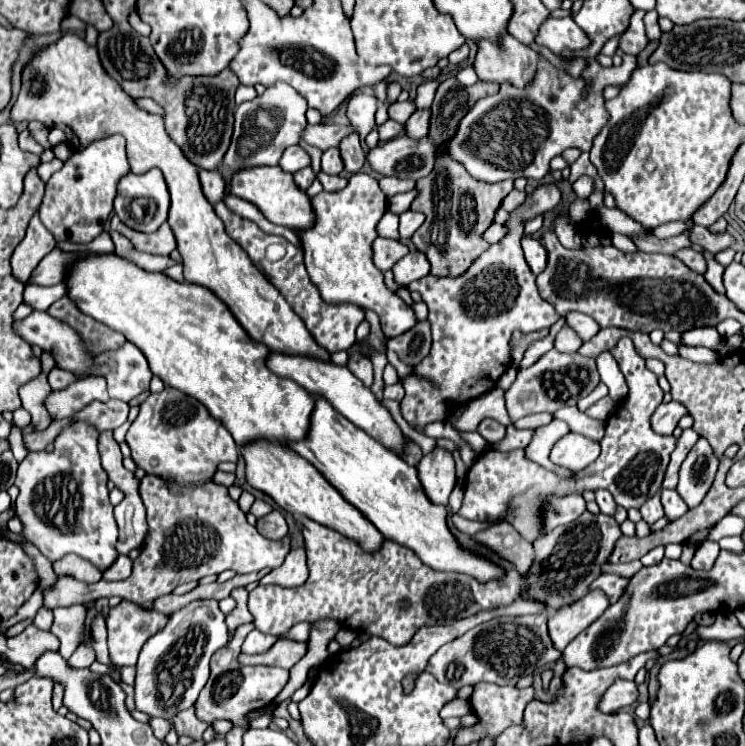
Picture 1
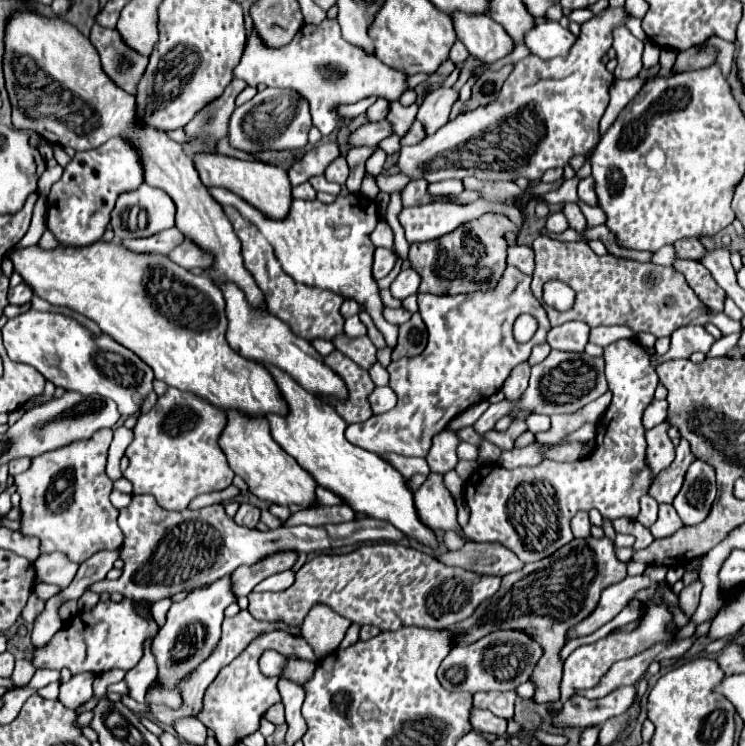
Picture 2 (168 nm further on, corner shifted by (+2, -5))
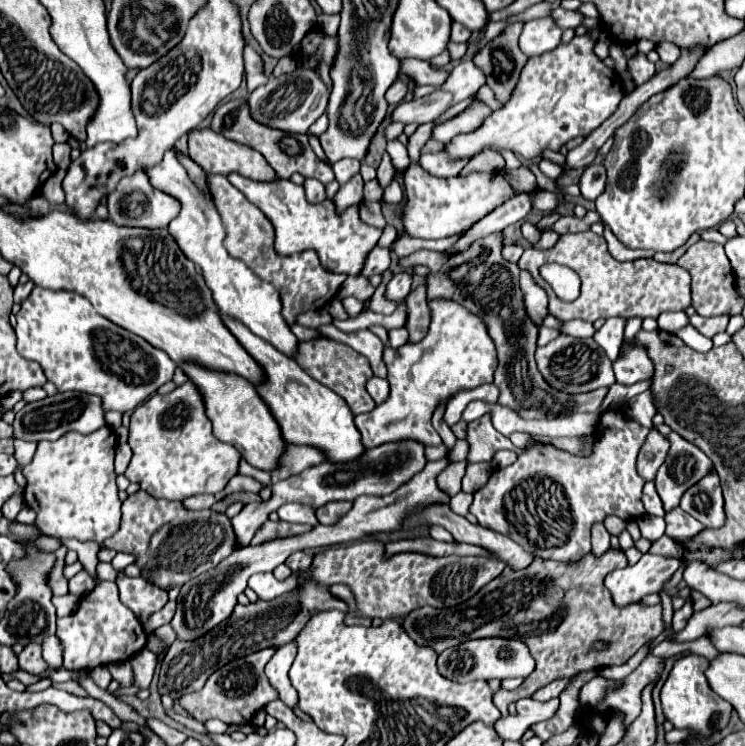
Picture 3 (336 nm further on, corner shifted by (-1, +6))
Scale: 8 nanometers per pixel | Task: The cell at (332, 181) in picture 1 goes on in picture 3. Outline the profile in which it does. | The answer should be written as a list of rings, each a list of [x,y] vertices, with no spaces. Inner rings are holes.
[[[247,96],[245,98],[235,98],[235,100],[229,100],[229,102],[221,104],[215,110],[215,114],[213,114],[211,128],[217,130],[217,132],[221,132],[223,136],[235,140],[235,142],[241,142],[241,144],[245,144],[245,146],[261,152],[263,158],[269,162],[269,166],[275,170],[277,178],[289,180],[291,174],[299,172],[305,178],[317,178],[323,184],[329,184],[331,180],[335,180],[331,166],[325,164],[325,162],[321,162],[315,156],[315,152],[311,150],[309,138],[305,134],[289,134],[289,132],[283,132],[283,130],[277,130],[277,128],[271,128],[271,126],[265,126],[265,124],[257,122],[251,116],[251,112],[249,112]]]

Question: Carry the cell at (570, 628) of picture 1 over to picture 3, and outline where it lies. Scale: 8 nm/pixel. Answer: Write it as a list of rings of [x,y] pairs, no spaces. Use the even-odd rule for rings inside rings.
[[[643,554],[637,566],[627,566],[623,570],[613,570],[605,578],[605,586],[613,594],[617,606],[625,606],[641,600],[647,594],[661,592],[671,576],[679,570],[681,558]]]

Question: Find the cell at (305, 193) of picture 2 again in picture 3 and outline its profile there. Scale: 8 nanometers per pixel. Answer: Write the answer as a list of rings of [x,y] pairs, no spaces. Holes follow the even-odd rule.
[[[305,180],[305,192],[307,192],[307,200],[309,202],[323,202],[325,196],[325,186],[319,180]]]

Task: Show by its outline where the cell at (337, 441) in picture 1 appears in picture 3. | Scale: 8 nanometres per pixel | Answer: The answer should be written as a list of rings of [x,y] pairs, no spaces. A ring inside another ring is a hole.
[[[221,316],[221,318],[223,318],[223,324],[231,330],[231,334],[243,344],[243,348],[261,366],[265,380],[255,388],[261,400],[269,406],[285,442],[321,448],[327,454],[329,462],[345,462],[361,456],[361,450],[363,450],[361,436],[353,424],[353,412],[349,410],[349,406],[341,396],[337,396],[333,390],[329,390],[321,382],[313,380],[307,372],[303,372],[303,368],[293,358],[285,356],[283,352],[277,352],[277,348],[273,348],[269,342],[255,336],[237,318],[231,318],[231,316]]]

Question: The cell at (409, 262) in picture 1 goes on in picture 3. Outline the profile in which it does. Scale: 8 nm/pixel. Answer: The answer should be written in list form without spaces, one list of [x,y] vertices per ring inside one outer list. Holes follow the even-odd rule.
[[[401,272],[401,274],[395,274],[387,284],[385,298],[391,302],[401,302],[409,294],[409,290],[411,290],[411,274]]]

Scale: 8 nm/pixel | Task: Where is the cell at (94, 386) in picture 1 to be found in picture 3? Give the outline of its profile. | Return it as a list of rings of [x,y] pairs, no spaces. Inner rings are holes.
[[[83,392],[53,394],[39,402],[29,402],[23,410],[17,412],[15,422],[13,422],[15,438],[29,440],[29,442],[41,442],[41,440],[57,440],[59,436],[63,436],[69,430],[89,434],[105,424],[103,414],[105,412],[103,412],[101,400],[97,400],[97,396],[85,396]]]

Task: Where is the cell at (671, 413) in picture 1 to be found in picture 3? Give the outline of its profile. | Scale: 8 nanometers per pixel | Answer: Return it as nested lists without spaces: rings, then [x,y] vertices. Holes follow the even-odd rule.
[[[657,430],[649,432],[647,442],[643,444],[639,458],[637,458],[637,472],[645,480],[655,480],[655,474],[667,456],[667,450],[669,450],[667,446],[669,446],[669,442],[665,440],[663,434],[659,434]]]

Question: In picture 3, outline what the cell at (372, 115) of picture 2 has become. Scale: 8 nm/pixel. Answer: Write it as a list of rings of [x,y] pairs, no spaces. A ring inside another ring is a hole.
[[[397,80],[391,88],[389,88],[389,94],[385,94],[385,98],[389,100],[391,106],[397,106],[407,94],[407,82],[405,80]]]

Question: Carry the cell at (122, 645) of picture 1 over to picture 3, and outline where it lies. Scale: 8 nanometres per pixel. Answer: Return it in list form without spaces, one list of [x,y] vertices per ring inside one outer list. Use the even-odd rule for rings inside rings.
[[[101,582],[89,592],[79,608],[65,618],[57,618],[57,638],[65,650],[65,668],[89,670],[95,666],[107,666],[111,662],[129,660],[147,644],[147,634],[137,616],[119,600],[115,582]]]

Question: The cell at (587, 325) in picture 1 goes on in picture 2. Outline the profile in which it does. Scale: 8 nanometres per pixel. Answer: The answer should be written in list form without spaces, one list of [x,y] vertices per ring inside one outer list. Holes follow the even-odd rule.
[[[600,325],[600,327],[590,329],[588,341],[596,343],[600,347],[606,347],[618,339],[630,339],[630,337],[634,337],[634,331],[628,327],[604,327],[604,325]]]

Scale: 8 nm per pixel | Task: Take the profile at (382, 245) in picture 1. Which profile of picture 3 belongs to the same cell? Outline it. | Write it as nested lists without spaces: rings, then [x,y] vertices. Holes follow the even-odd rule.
[[[373,248],[371,252],[369,252],[369,256],[365,258],[365,262],[363,262],[363,268],[361,268],[361,276],[373,276],[373,274],[381,274],[381,272],[385,272],[387,268],[389,268],[389,262],[391,262],[391,258],[389,258],[389,248]]]

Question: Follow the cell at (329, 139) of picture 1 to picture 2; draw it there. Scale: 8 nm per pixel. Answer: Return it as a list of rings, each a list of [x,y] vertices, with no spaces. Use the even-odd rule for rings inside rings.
[[[386,119],[382,123],[366,123],[366,125],[358,127],[354,133],[350,133],[346,143],[352,145],[352,147],[362,147],[362,145],[374,147],[384,137],[388,137],[390,133],[392,133],[392,127],[390,127],[390,123]]]

